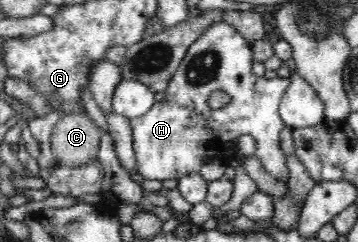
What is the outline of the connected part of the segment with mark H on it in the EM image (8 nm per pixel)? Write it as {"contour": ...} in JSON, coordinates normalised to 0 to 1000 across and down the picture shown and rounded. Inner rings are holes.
{"contour":[[[628,87],[581,107],[559,157],[539,169],[458,372],[461,421],[433,426],[402,479],[363,496],[383,702],[399,740],[500,744],[528,719],[556,715],[564,686],[598,653],[612,653],[634,678],[637,653],[659,616],[656,587],[645,579],[662,579],[673,558],[701,558],[712,570],[712,645],[768,740],[791,748],[804,740],[807,694],[779,579],[785,537],[799,525],[796,504],[782,488],[782,413],[813,347],[813,318],[718,318],[704,289],[709,252],[701,186],[690,178],[684,153],[668,145],[656,112]],[[601,376],[617,376],[634,401],[628,438],[612,450],[589,450],[578,438],[584,393]]]}

